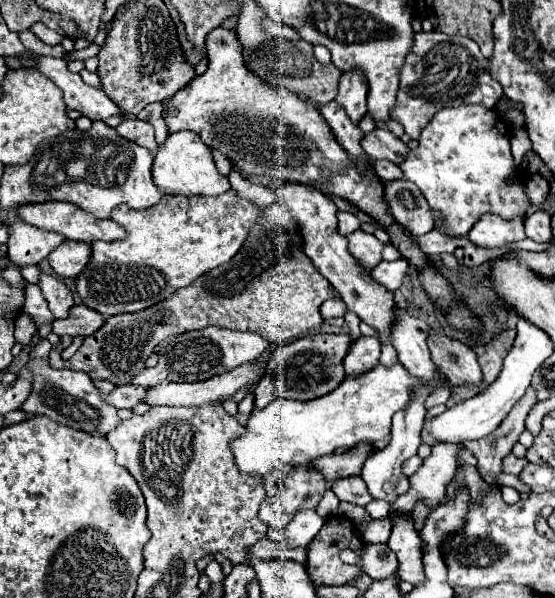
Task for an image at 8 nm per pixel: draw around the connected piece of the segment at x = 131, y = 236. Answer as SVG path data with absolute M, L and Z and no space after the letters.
M229 190L219 196L163 196L159 204L145 210L119 204L111 220L121 224L127 236L113 242L95 240L91 260L75 280L83 304L103 316L149 308L203 272L229 262L249 228L261 220L261 210Z

